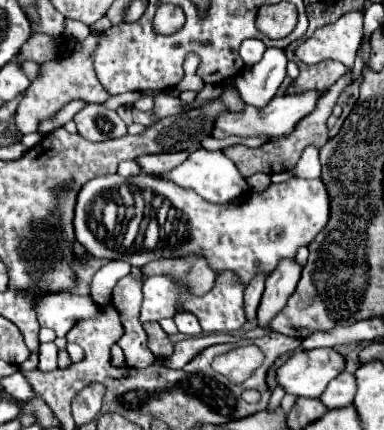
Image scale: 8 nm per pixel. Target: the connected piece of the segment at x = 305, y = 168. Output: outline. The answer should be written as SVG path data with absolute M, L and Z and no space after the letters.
M314 146L304 150L296 168L274 174L272 182L282 182L282 180L290 180L290 178L320 178L320 160L318 160L318 150Z

